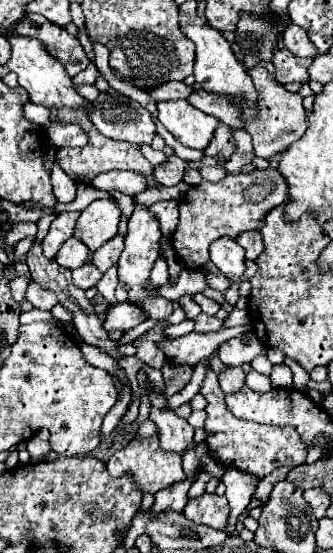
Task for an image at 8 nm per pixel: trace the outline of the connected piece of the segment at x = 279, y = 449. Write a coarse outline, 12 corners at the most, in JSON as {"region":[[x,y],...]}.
{"region":[[206,371],[206,447],[226,467],[266,477],[302,465],[292,427],[266,427],[226,409]]}

